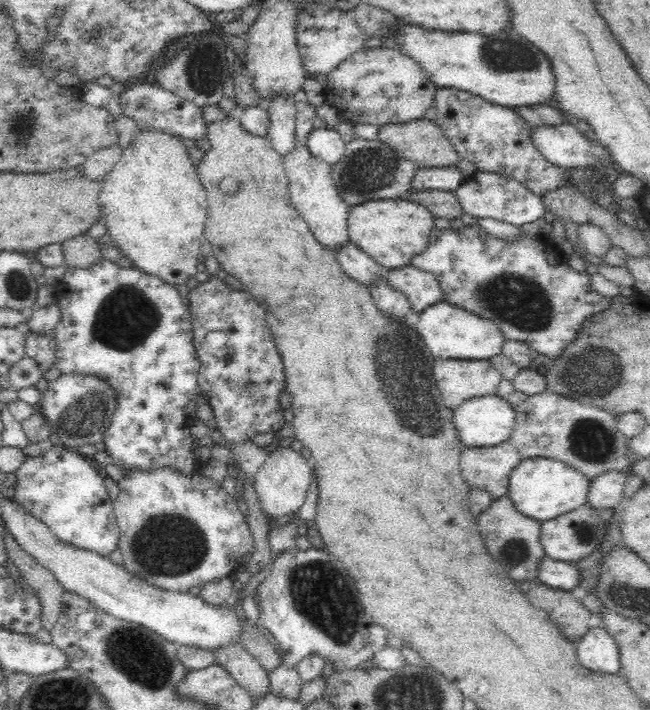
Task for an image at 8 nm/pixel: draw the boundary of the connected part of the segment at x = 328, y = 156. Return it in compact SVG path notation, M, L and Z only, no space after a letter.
M312 128L306 136L306 148L314 155L314 158L323 160L329 165L334 165L346 150L346 142L340 137L334 128Z

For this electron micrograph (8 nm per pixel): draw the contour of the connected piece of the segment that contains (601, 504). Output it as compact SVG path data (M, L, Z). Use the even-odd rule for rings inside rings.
M610 470L590 479L587 504L597 509L618 508L627 475L627 472Z

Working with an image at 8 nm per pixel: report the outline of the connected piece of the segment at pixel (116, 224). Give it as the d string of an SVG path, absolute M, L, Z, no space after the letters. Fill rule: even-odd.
M150 129L139 130L131 140L129 146L123 150L121 159L114 165L114 168L103 178L103 187L99 194L100 216L107 229L107 234L112 238L113 245L119 249L119 253L126 257L131 263L131 268L140 270L143 274L158 277L159 280L174 286L175 288L186 284L186 282L195 277L202 263L199 262L202 248L202 232L204 232L204 222L206 222L206 192L198 180L198 174L194 164L188 159L186 146L182 144L180 137L170 135L162 131L150 131Z

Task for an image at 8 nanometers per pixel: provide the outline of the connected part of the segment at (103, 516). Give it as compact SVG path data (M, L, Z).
M54 445L40 456L26 457L15 472L16 503L43 522L62 542L108 556L118 546L120 529L104 485L105 474L72 448Z

